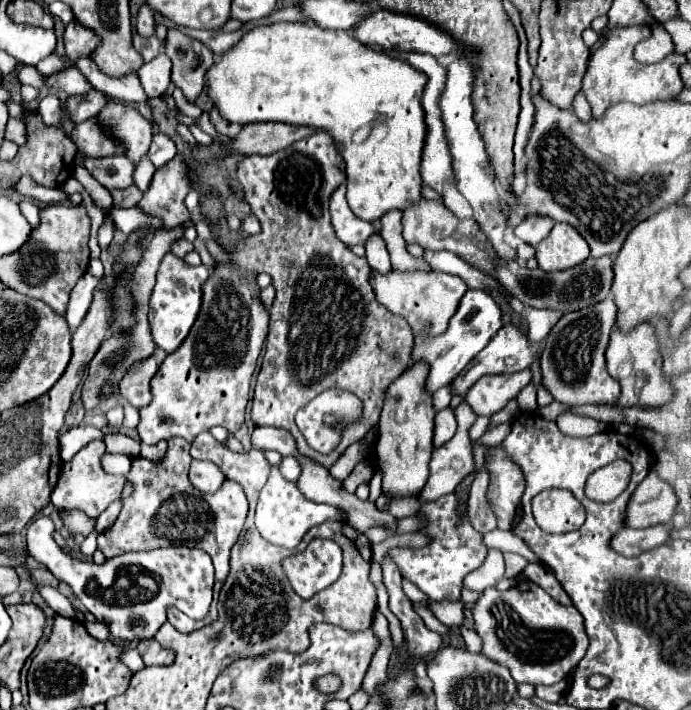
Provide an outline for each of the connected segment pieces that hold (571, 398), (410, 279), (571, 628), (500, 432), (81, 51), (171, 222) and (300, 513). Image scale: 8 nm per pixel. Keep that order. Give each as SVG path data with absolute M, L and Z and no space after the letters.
M606 299L592 307L566 313L554 325L544 345L540 369L542 369L542 385L554 395L556 401L570 405L586 405L586 403L610 405L618 399L620 385L608 375L604 357L614 323L616 323L616 305L612 299Z
M372 269L370 275L370 283L374 289L376 299L394 315L404 317L412 331L418 333L424 329L424 323L430 321L434 323L432 333L438 335L448 327L450 317L456 313L456 307L464 295L464 291L468 289L468 285L464 283L464 279L460 279L458 275L450 275L444 271L390 271L386 275L378 273Z
M522 581L520 587L508 591L486 589L476 601L474 621L474 629L482 639L482 653L506 665L516 683L554 685L580 663L588 649L580 611L574 605L560 605L532 581Z
M506 423L500 424L500 427L496 427L494 431L490 431L490 433L486 433L486 435L482 435L482 437L479 440L473 442L473 446L476 443L481 443L486 447L493 447L499 445L508 436L510 431L511 431L510 424L506 424Z
M72 21L72 23L66 27L64 45L66 45L68 57L70 57L72 61L76 61L78 55L88 57L98 43L100 43L100 39L96 37L96 33L90 31L90 29L86 29L86 27L82 27L78 21Z
M180 157L172 159L166 167L154 173L154 179L138 207L150 215L156 213L170 229L184 225L190 221L190 213L184 207L184 197L190 191L190 181L186 175L186 163Z
M272 467L270 479L264 485L264 489L260 491L260 499L258 499L258 507L256 507L256 529L258 529L258 533L266 541L270 541L272 545L294 549L302 541L302 537L306 535L308 529L320 525L326 519L340 519L340 521L344 521L336 507L314 503L314 501L306 499L296 485L288 483L280 475L278 467Z

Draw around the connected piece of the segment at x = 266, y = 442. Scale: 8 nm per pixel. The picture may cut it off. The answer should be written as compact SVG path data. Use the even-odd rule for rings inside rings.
M256 427L252 433L252 445L256 449L274 449L282 455L296 455L296 445L294 439L288 431L284 429L274 429L274 427Z

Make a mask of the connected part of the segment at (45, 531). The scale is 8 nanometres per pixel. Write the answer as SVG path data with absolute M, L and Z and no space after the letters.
M48 517L34 519L27 527L27 554L46 565L56 579L66 581L82 605L98 621L108 623L114 639L142 641L154 637L168 619L168 607L176 607L192 619L206 617L214 587L214 567L208 553L188 547L170 547L144 553L124 553L108 559L104 565L96 565L90 561L82 563L60 553L60 547L52 539L52 531L55 531L55 526Z

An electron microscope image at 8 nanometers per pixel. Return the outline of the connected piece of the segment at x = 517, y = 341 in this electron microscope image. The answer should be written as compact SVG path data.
M504 325L476 355L472 367L468 367L464 373L458 375L458 379L452 383L452 395L464 397L468 389L484 375L494 373L514 373L526 369L536 355L536 347L528 341L528 335L512 325Z

